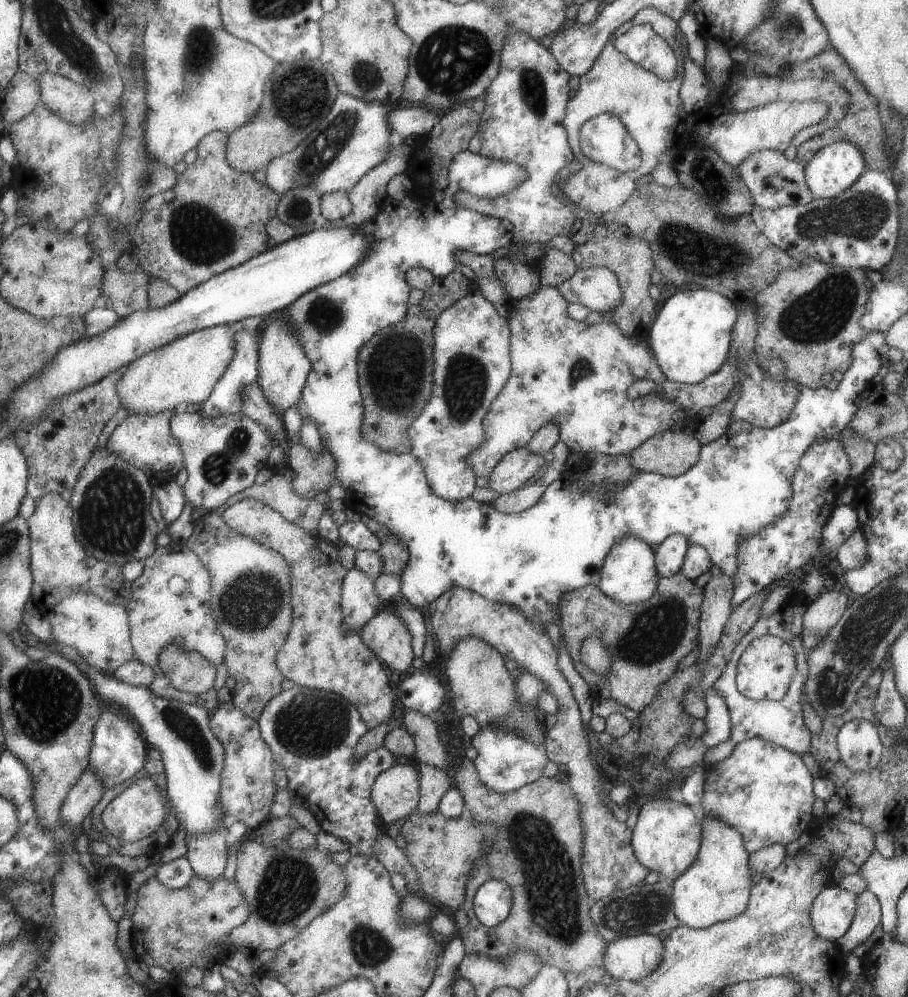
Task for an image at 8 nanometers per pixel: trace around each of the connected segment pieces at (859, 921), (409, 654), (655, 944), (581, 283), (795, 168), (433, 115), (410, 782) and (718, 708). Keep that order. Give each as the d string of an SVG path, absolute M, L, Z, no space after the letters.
M866 891L856 895L857 910L854 912L851 926L842 938L833 941L843 955L862 947L862 942L875 930L875 926L880 924L881 911L877 897Z
M379 610L362 626L361 638L365 644L383 661L391 671L404 675L408 673L413 660L413 637L406 624L395 610Z
M658 935L616 936L607 943L606 971L615 980L636 981L651 974L663 960L664 946Z
M590 266L576 270L564 283L556 286L569 302L577 302L591 311L612 311L622 302L622 287L607 267Z
M767 149L752 152L735 170L740 182L749 189L755 205L774 209L785 205L804 205L813 199L812 192L806 185L804 165L795 159L785 158L781 151Z
M425 107L393 108L389 116L392 138L401 140L406 136L416 135L421 139L434 128L439 116L435 111L427 110Z
M404 761L381 772L370 788L370 800L384 824L408 817L419 799L418 770Z
M709 687L705 690L704 701L707 705L707 712L702 718L705 731L699 740L705 748L709 748L728 739L730 718L723 699L715 689Z

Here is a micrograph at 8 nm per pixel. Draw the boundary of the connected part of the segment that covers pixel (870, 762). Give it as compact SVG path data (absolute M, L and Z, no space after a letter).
M853 718L839 729L836 747L842 763L851 772L859 772L877 766L882 744L874 724L863 718Z

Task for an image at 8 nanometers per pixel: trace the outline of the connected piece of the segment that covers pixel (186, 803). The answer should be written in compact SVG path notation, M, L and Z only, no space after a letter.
M52 640L56 646L54 652L58 655L67 657L73 661L75 665L82 668L82 671L93 681L97 694L101 698L109 701L112 700L125 708L127 714L131 714L133 720L142 728L144 739L152 744L153 749L157 749L160 754L160 760L164 766L164 776L166 778L166 786L163 790L168 806L176 812L178 823L185 829L184 841L187 837L197 835L210 835L219 823L223 823L226 828L236 822L233 817L227 816L218 803L219 800L219 773L223 766L223 746L217 741L214 733L210 729L210 713L206 708L197 706L196 704L182 703L176 700L167 700L163 697L154 695L149 688L133 686L120 681L114 674L111 676L103 674L101 669L91 666L75 647L67 646L63 643L57 643Z

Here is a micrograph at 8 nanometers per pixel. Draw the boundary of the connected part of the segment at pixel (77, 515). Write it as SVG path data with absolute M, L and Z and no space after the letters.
M109 448L95 451L81 471L70 498L77 540L97 560L109 564L143 561L157 546L155 537L163 525L151 516L153 484L141 469L135 468Z

